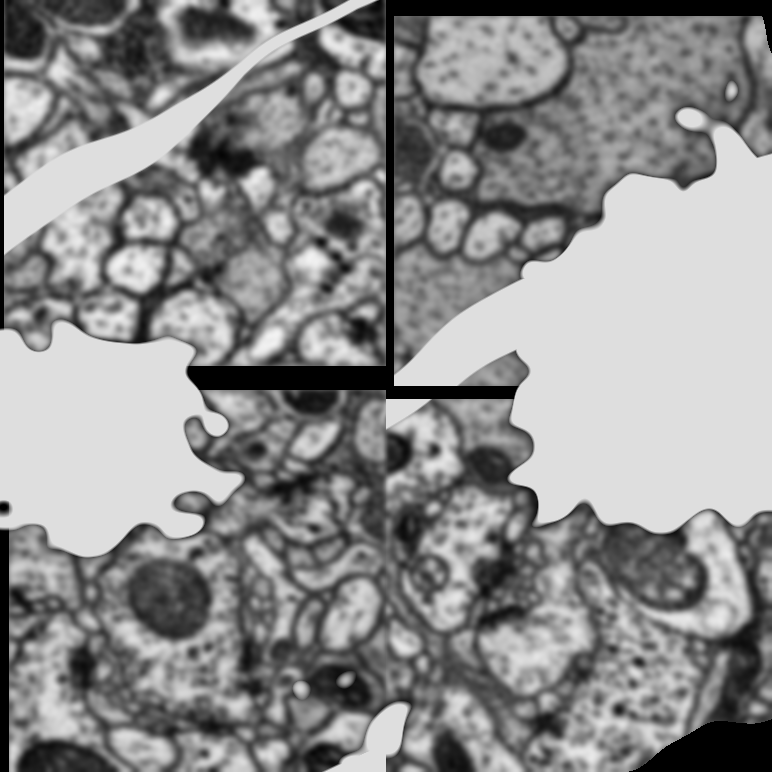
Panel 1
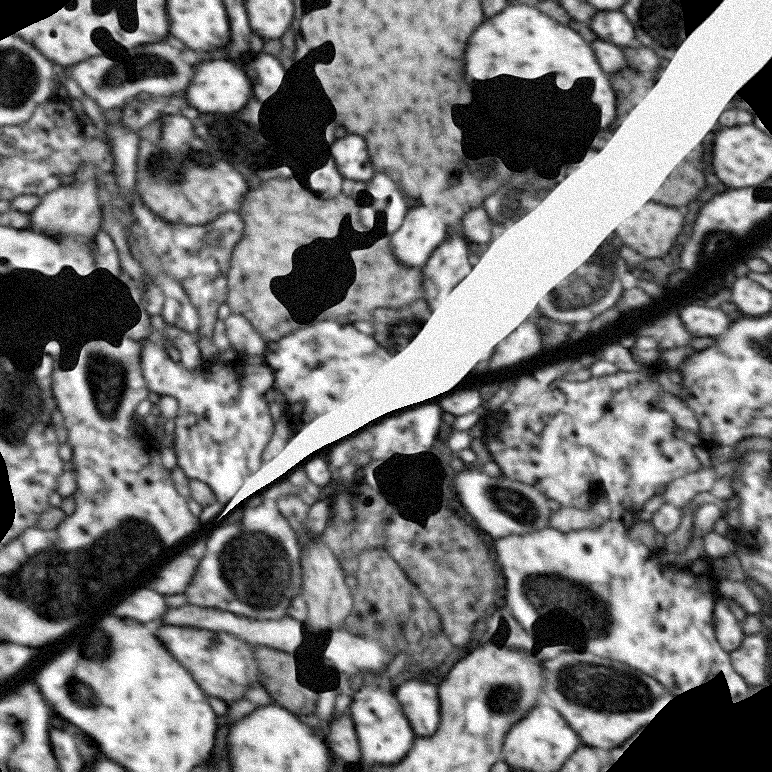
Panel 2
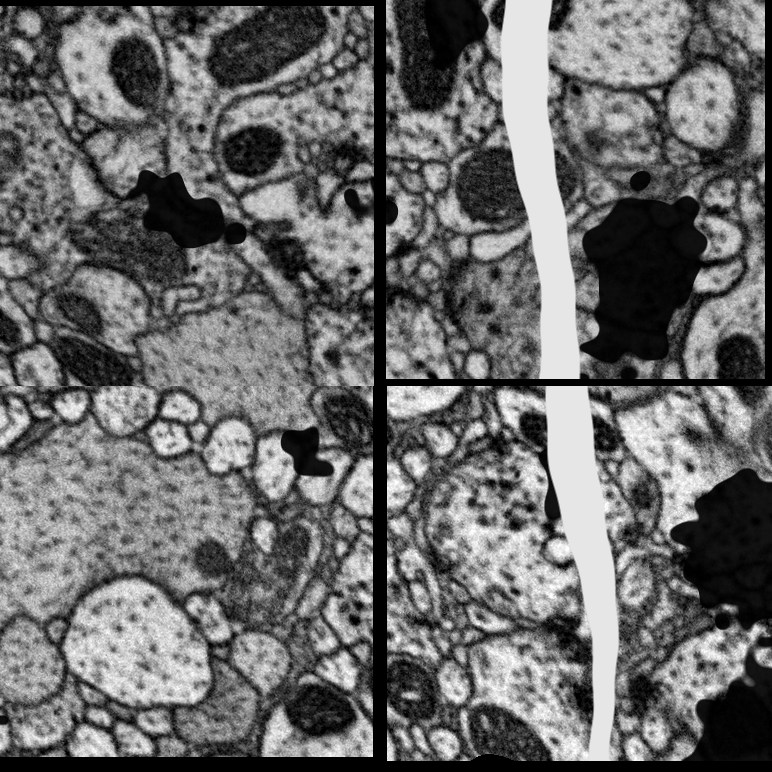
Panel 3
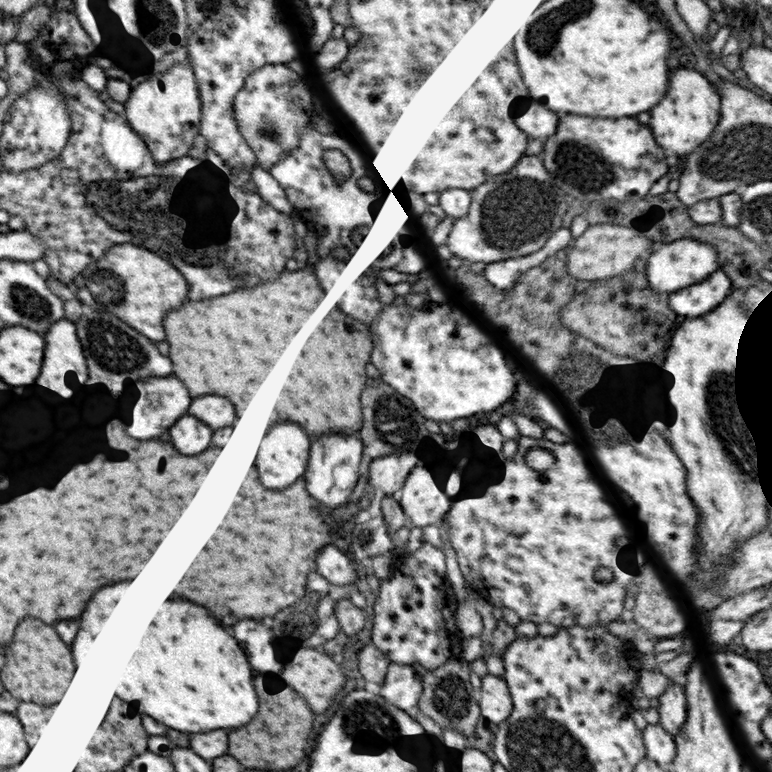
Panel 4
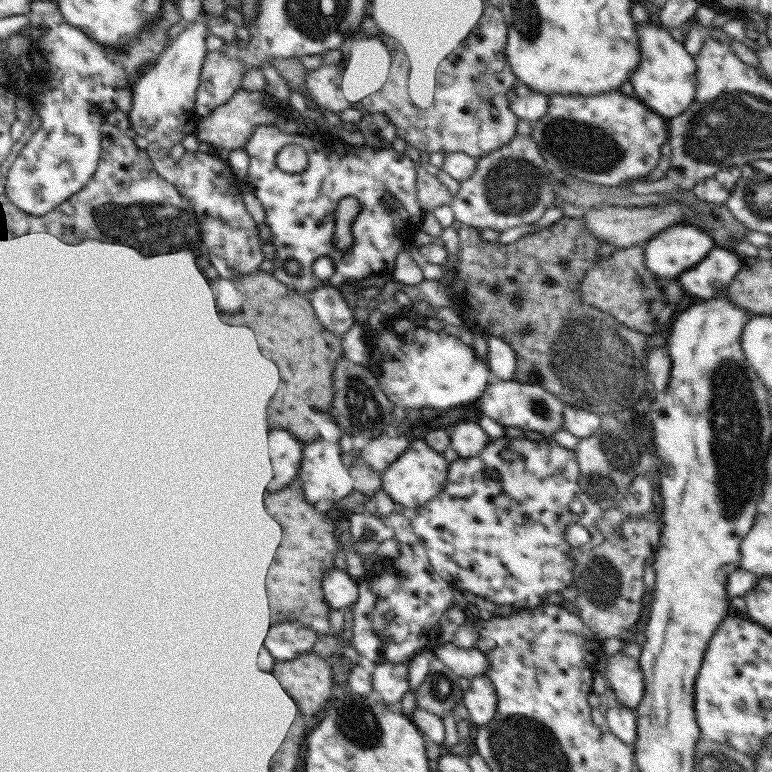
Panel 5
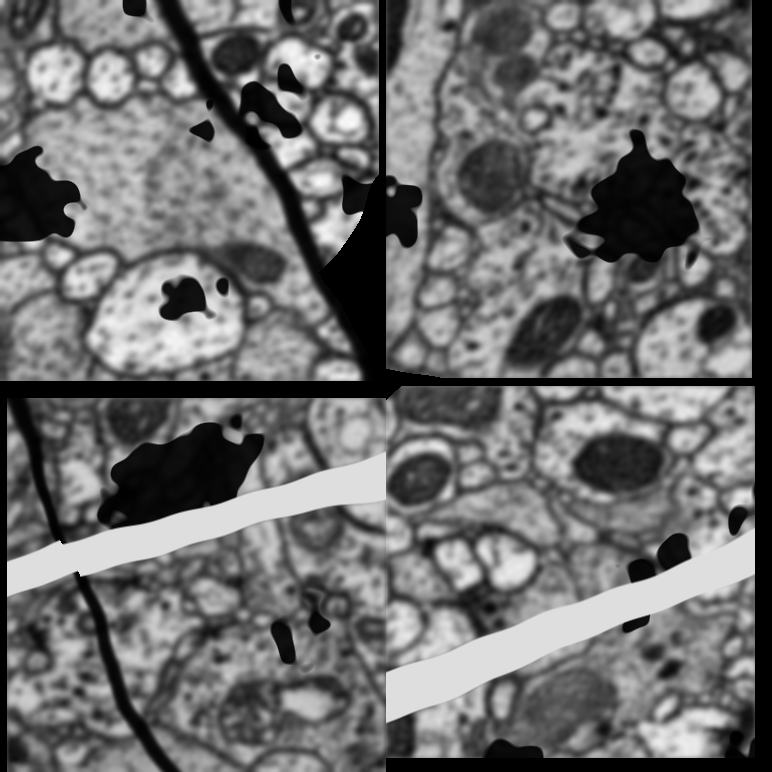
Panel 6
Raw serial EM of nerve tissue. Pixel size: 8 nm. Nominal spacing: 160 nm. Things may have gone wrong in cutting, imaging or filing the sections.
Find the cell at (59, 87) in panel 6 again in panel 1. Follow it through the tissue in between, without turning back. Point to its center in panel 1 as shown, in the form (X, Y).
(448, 218)

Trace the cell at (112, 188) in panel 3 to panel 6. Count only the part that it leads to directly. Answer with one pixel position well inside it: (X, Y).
(267, 586)

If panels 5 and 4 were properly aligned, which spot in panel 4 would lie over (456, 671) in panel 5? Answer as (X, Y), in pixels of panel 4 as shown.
(475, 667)

